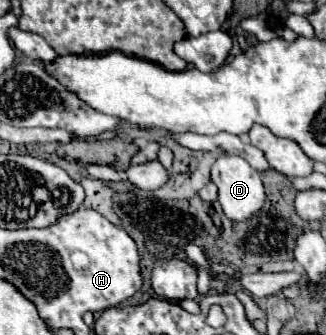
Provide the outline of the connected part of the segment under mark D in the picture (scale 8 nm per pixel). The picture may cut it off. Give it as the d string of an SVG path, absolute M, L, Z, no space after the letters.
M225 154L211 166L211 180L219 188L219 202L227 218L247 220L265 202L261 174L241 156Z

